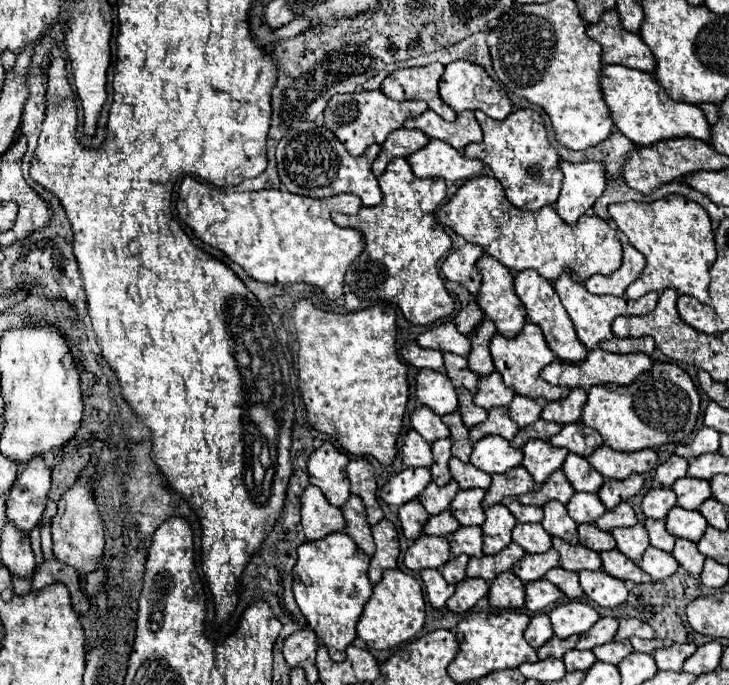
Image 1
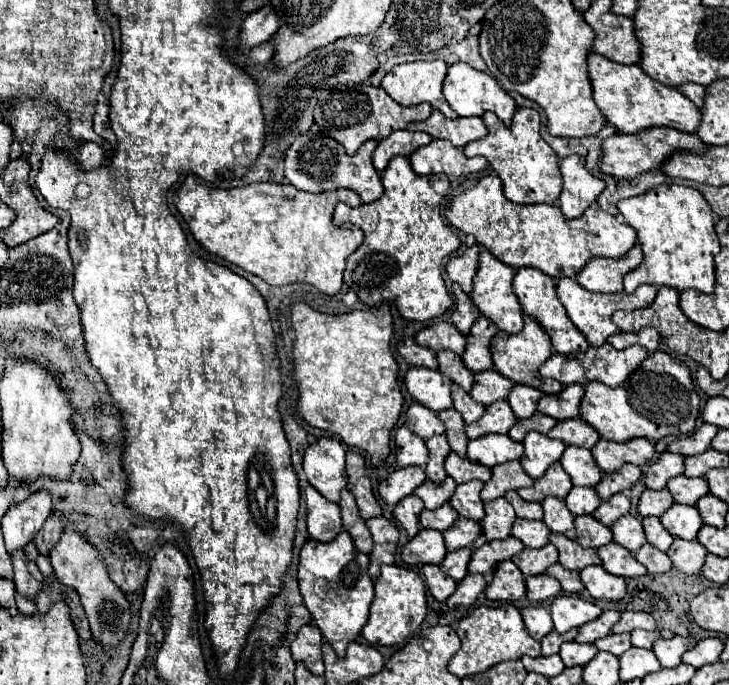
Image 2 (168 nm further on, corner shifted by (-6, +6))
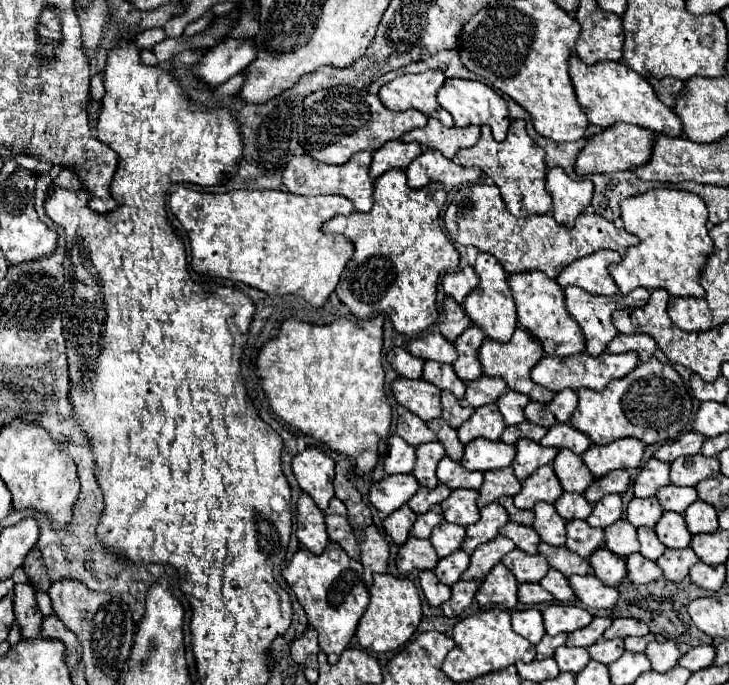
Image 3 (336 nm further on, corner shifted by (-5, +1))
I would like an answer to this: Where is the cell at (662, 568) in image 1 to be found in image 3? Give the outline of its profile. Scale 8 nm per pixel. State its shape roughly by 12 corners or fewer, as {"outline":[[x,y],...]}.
{"outline":[[639,552],[627,558],[627,578],[633,584],[659,580],[659,566]]}

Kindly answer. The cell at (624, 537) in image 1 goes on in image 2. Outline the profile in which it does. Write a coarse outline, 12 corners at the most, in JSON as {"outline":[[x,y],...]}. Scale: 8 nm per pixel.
{"outline":[[634,515],[620,517],[612,527],[614,541],[636,553],[646,537]]}

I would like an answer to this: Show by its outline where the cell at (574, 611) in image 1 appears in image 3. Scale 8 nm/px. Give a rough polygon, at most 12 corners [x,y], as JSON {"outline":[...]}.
{"outline":[[551,604],[543,610],[545,632],[557,636],[591,624],[577,606]]}

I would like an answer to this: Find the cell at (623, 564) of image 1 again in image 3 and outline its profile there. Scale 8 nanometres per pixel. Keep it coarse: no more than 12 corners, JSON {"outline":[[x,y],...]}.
{"outline":[[607,548],[589,556],[593,574],[607,586],[627,578],[625,560]]}

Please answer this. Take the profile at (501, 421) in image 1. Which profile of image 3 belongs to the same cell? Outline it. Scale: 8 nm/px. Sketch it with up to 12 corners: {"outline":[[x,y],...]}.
{"outline":[[485,404],[457,430],[463,444],[499,440],[505,422],[497,404]]}

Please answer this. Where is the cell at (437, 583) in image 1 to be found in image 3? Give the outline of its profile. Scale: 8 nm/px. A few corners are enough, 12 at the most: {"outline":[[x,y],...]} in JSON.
{"outline":[[421,572],[419,582],[429,606],[441,606],[451,588],[433,572]]}

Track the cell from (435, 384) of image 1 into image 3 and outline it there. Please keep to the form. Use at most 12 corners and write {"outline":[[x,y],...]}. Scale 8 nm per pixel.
{"outline":[[397,378],[393,398],[425,422],[441,416],[441,390]]}

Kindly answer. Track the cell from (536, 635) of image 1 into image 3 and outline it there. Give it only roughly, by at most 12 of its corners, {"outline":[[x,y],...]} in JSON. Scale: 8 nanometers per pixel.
{"outline":[[537,608],[513,612],[513,632],[539,644],[545,636]]}

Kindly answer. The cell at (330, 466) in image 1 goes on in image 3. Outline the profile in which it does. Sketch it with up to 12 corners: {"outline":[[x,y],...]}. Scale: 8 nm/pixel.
{"outline":[[315,446],[291,470],[321,510],[333,498],[335,462]]}

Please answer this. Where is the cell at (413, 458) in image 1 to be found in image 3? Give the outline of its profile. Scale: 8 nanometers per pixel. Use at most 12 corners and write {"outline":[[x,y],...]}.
{"outline":[[397,434],[387,440],[385,474],[411,474],[415,448]]}

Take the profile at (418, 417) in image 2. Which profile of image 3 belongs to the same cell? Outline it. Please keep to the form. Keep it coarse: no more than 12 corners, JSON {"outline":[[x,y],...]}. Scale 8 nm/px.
{"outline":[[413,412],[397,418],[395,434],[419,446],[437,440],[427,424]]}

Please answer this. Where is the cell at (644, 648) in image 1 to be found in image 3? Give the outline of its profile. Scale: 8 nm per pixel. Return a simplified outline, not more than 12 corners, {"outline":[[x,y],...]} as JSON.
{"outline":[[653,634],[625,638],[625,650],[643,652]]}

